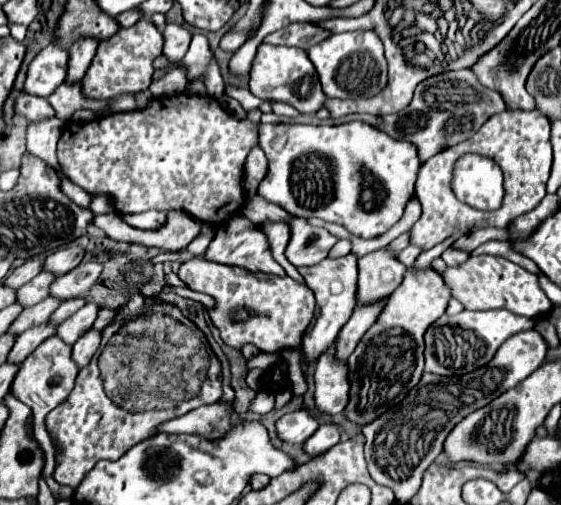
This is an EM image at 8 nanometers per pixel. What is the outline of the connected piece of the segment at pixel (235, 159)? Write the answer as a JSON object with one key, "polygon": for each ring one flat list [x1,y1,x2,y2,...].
{"polygon":[[183,92,177,96,153,98,141,110,99,116,97,120,89,120,89,124,73,124,73,120,65,122,57,144,57,158,69,180,91,194,109,196,119,214,185,210,185,214,205,224,221,226,245,204,241,176,247,152,259,144,257,136,259,124,249,118,235,118,217,98]]}

